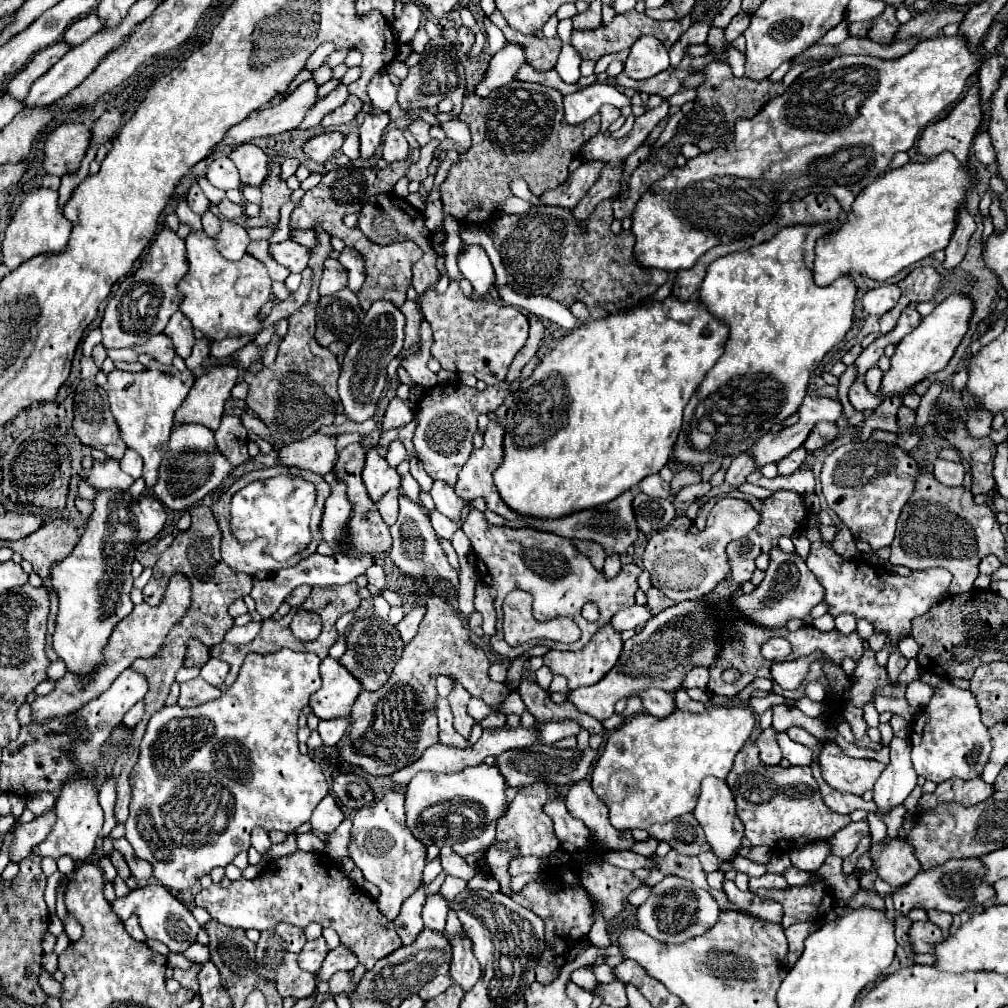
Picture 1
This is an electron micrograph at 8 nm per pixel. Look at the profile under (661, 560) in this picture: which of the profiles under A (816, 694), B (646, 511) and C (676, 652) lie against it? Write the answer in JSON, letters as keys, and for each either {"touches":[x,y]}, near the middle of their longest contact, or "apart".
{"A":"apart","B":{"touches":[663,528]},"C":{"touches":[687,600]}}

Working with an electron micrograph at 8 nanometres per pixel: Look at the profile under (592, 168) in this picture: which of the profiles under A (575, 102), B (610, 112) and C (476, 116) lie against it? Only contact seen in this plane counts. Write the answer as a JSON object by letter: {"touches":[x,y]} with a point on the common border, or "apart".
{"A":"apart","B":"apart","C":{"touches":[555,186]}}

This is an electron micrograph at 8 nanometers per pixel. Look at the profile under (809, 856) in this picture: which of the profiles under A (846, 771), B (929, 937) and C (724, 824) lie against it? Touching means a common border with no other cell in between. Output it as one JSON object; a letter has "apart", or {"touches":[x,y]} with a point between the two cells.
{"A":"apart","B":"apart","C":"apart"}

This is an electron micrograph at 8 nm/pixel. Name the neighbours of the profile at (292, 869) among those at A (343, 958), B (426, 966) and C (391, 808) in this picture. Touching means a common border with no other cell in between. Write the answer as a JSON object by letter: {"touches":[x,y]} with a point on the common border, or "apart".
{"A":{"touches":[351,951]},"B":{"touches":[384,957]},"C":{"touches":[380,912]}}

